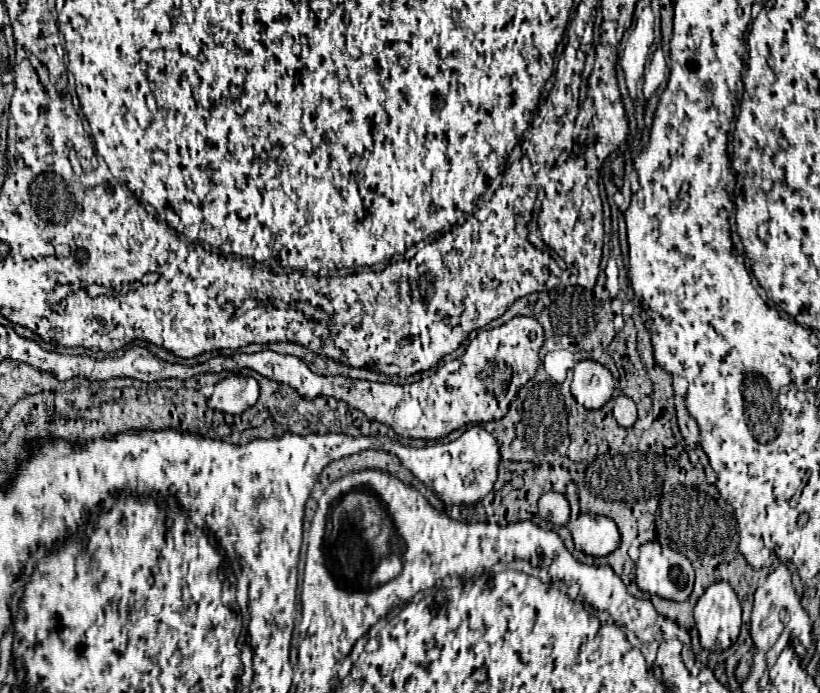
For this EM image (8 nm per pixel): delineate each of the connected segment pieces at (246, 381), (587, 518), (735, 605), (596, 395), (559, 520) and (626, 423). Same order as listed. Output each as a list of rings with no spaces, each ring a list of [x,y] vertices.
[[[237,374],[223,378],[213,386],[213,394],[207,398],[207,406],[211,410],[219,410],[235,416],[255,406],[257,396],[259,396],[257,380],[251,376]]]
[[[581,514],[571,528],[575,548],[589,556],[607,556],[619,548],[621,534],[617,524],[607,516]]]
[[[729,582],[711,584],[695,606],[695,626],[701,636],[701,646],[707,650],[727,650],[741,630],[741,602]]]
[[[581,360],[573,368],[571,394],[587,410],[603,408],[613,396],[615,380],[607,368],[595,360]]]
[[[545,492],[539,498],[539,516],[557,526],[567,526],[569,522],[569,502],[559,492]]]
[[[617,396],[615,398],[615,408],[613,408],[613,416],[617,420],[619,426],[623,428],[631,428],[637,420],[637,408],[635,408],[635,402],[629,398],[629,396]]]

